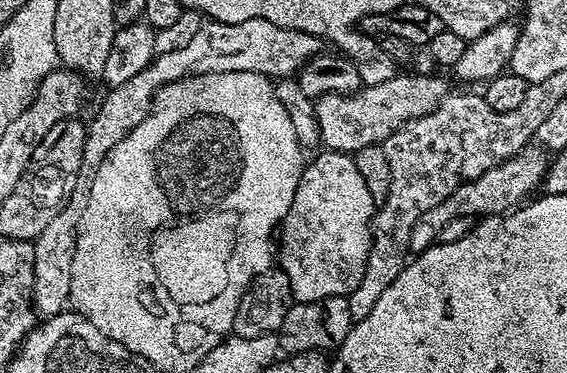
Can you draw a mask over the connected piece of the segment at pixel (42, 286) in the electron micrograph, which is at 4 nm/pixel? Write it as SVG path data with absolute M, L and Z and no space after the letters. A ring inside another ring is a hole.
M210 19L204 20L201 31L185 43L185 47L177 47L168 53L161 53L155 60L145 67L138 75L133 75L133 79L127 80L120 85L112 85L106 90L107 94L103 97L103 102L99 105L99 110L92 115L91 121L86 122L87 134L85 135L85 151L81 151L81 171L77 179L77 187L73 187L73 195L65 203L61 211L57 211L56 217L45 226L45 231L35 238L33 244L35 247L35 258L33 259L33 291L31 299L33 308L40 318L46 319L56 317L68 308L71 300L71 268L73 267L73 255L75 254L75 244L77 243L77 231L81 223L81 215L85 215L85 207L89 207L89 191L91 190L91 181L97 175L101 163L141 123L141 119L147 117L147 112L155 102L155 93L169 83L179 81L185 76L195 77L198 73L224 73L225 71L253 71L263 77L272 79L291 79L302 69L303 64L320 52L320 38L309 35L305 31L296 29L286 29L277 27L277 23L269 23L269 19L245 19L245 23L221 23Z

